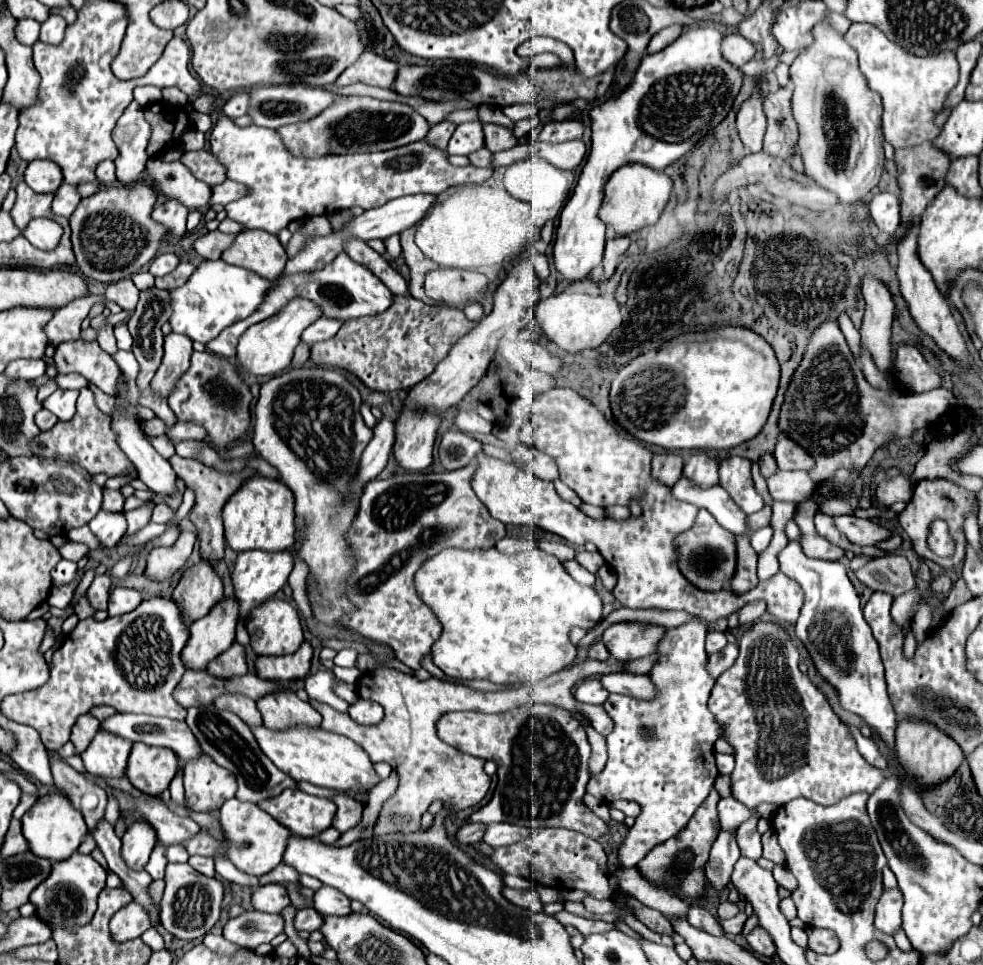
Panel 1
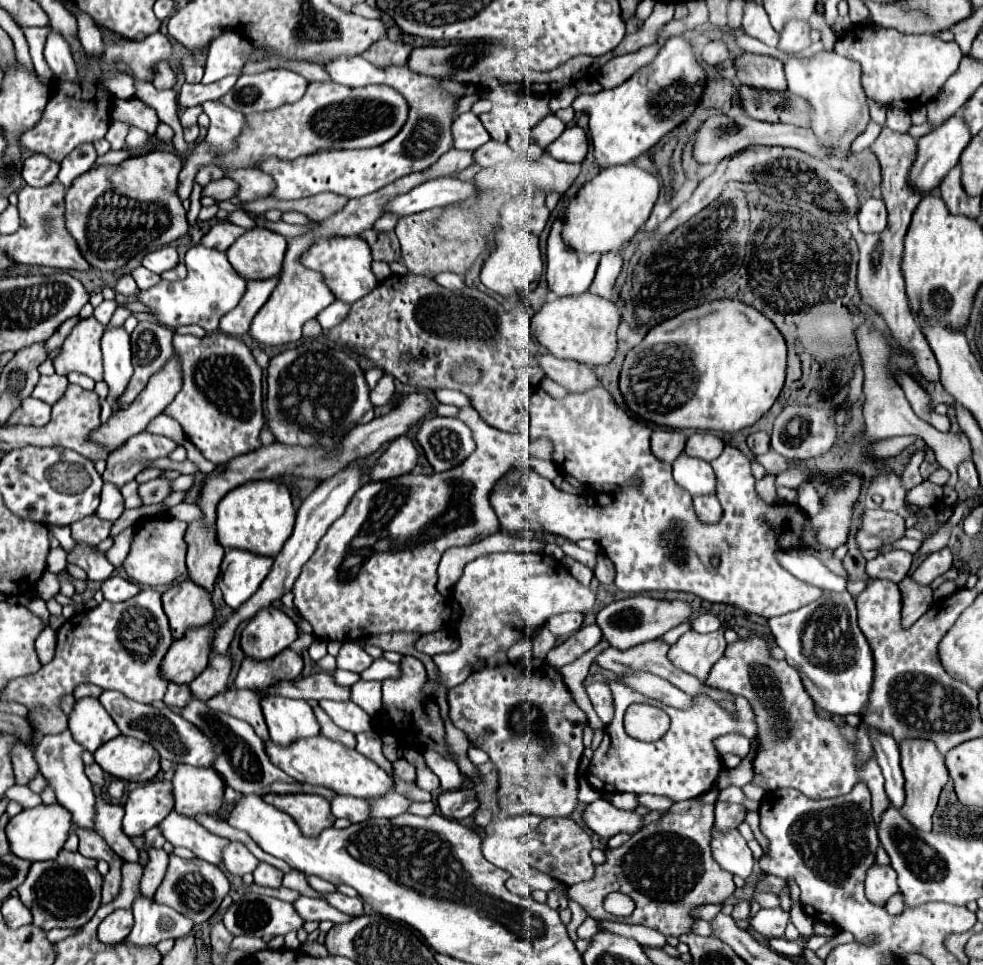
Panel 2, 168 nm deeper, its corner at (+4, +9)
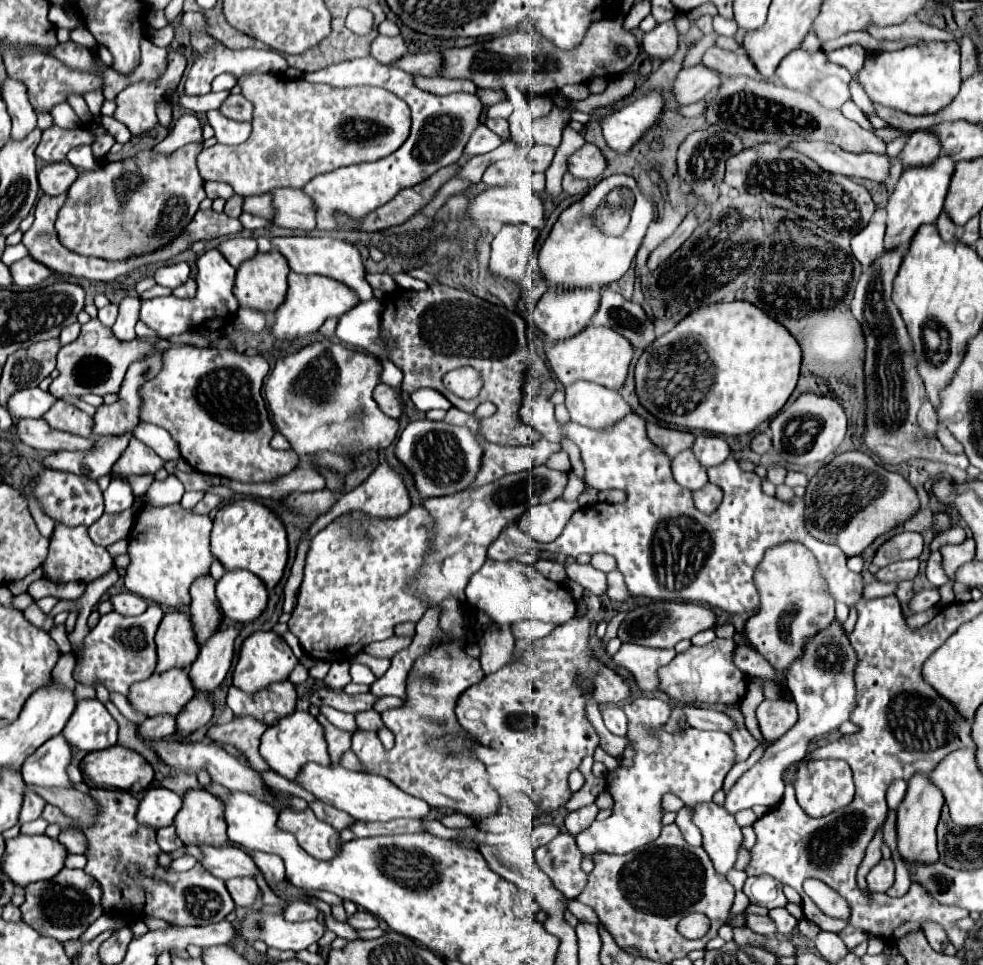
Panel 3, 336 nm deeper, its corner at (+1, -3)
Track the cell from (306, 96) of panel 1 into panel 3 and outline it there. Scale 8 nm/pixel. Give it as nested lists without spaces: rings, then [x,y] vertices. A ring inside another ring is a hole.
[[[230,95],[220,107],[220,113],[234,121],[252,121],[252,111],[254,105],[244,95]]]

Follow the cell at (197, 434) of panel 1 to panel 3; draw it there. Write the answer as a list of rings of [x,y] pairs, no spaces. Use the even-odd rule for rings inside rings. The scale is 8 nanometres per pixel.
[[[132,439],[128,449],[114,463],[112,475],[114,475],[114,479],[128,481],[130,475],[154,475],[164,465],[166,465],[166,461],[160,455],[156,455],[154,449],[150,449],[148,445],[144,445],[138,439]]]

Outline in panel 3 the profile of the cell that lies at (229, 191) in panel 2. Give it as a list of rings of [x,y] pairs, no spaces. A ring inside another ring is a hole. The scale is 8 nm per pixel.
[[[252,195],[252,197],[244,197],[242,211],[270,219],[270,199],[266,199],[266,195]]]

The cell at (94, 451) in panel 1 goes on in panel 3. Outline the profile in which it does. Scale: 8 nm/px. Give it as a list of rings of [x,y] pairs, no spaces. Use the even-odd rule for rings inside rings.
[[[58,399],[50,413],[60,413],[60,431],[68,431],[72,435],[80,435],[80,437],[92,437],[92,429],[94,429],[94,419],[84,413],[82,409],[78,409],[76,405]]]

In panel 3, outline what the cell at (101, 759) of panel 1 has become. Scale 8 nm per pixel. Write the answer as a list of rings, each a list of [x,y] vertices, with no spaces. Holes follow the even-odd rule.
[[[84,699],[76,705],[62,735],[72,747],[92,753],[116,745],[118,723],[98,699]]]

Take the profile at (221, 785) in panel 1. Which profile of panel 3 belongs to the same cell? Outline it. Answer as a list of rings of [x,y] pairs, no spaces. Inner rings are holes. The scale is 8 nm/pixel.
[[[188,789],[184,793],[182,809],[174,817],[174,827],[186,845],[228,845],[224,803],[206,789]]]

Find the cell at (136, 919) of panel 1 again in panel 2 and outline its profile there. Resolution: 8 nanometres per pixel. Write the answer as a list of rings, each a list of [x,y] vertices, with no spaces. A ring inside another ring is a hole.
[[[129,909],[113,911],[99,925],[99,941],[107,943],[107,945],[121,943],[129,935],[129,931],[131,931],[131,923],[133,923],[133,915],[131,915]]]

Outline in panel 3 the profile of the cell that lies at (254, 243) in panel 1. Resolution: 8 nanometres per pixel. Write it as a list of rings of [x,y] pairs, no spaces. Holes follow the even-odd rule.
[[[272,249],[268,253],[256,253],[252,259],[244,261],[238,269],[236,269],[236,289],[234,289],[234,295],[236,299],[240,301],[240,307],[254,307],[258,311],[276,311],[276,307],[282,303],[286,291],[288,291],[288,285],[286,285],[286,275],[290,273],[290,267],[288,267],[288,261],[286,257]]]

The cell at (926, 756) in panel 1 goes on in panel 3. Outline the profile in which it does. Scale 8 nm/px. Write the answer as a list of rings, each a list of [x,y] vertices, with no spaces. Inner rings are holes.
[[[916,773],[908,781],[908,791],[904,801],[898,807],[898,851],[900,855],[910,861],[918,859],[920,863],[934,863],[938,861],[938,851],[936,851],[936,825],[940,819],[940,811],[944,805],[942,791],[934,787],[930,777]]]

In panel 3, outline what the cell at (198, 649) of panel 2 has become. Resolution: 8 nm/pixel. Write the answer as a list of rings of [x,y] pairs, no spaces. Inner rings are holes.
[[[174,667],[164,673],[154,673],[146,681],[134,683],[130,689],[130,703],[146,717],[160,713],[178,715],[194,693],[196,689],[190,685],[188,669]]]

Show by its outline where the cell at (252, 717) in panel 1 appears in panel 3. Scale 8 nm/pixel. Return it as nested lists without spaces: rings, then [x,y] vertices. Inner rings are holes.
[[[244,715],[244,717],[234,717],[228,723],[222,725],[212,725],[208,729],[208,739],[214,743],[232,743],[236,745],[250,761],[250,765],[256,771],[266,771],[268,765],[262,759],[258,747],[260,747],[260,737],[266,731],[266,725],[262,721]]]

